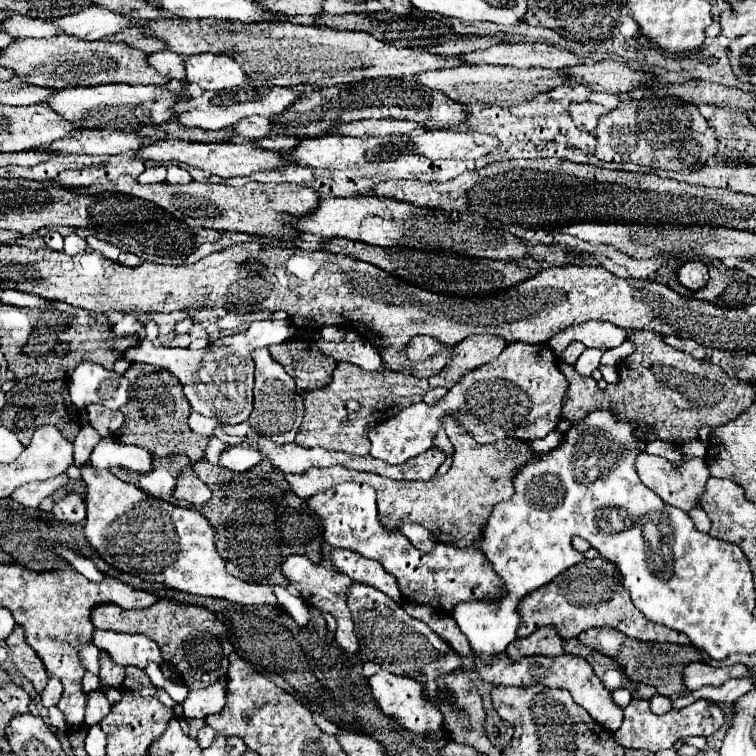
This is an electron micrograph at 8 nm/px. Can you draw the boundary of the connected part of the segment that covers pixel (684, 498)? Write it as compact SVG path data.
M642 452L636 456L636 472L640 476L640 480L654 488L658 492L660 498L664 498L666 504L672 504L684 512L688 512L690 508L698 506L700 494L704 490L704 484L710 476L708 466L704 462L704 458L684 458L680 464L672 464L670 460L662 458L662 456L654 456L648 452Z

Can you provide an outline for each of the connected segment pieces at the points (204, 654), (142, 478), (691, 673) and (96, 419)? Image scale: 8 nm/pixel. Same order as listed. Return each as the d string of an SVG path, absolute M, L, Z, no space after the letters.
M162 598L144 610L124 610L118 604L100 604L92 610L90 620L96 628L126 634L146 634L152 638L166 662L172 662L190 690L212 686L228 670L228 656L234 652L230 630L210 610L176 600Z
M166 456L166 458L154 458L154 470L148 474L134 474L130 470L122 470L116 468L114 474L128 482L138 486L140 490L144 490L146 494L152 494L154 498L178 504L178 506L186 506L186 502L178 502L172 498L174 486L176 486L176 476L178 476L178 468L184 468L184 456Z
M694 662L684 670L684 684L688 690L698 690L700 686L722 686L730 678L744 678L752 672L746 664L732 666L710 666L706 662Z
M90 404L86 410L88 410L90 424L98 430L100 436L112 436L124 422L124 416L120 410L110 410L110 408L104 408L102 404Z

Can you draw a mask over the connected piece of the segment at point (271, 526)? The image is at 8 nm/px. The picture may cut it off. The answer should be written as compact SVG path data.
M202 460L194 466L194 472L210 488L212 498L206 504L194 506L216 528L216 548L226 560L226 568L232 576L244 582L258 584L282 584L288 580L282 576L282 562L286 556L276 556L276 548L268 548L276 540L276 508L272 508L272 476L256 476L256 466L248 472L228 472L226 468L212 466Z

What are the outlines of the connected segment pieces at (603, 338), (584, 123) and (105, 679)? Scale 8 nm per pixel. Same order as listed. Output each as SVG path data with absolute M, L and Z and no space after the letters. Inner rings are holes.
M584 322L584 324L576 324L576 326L570 326L568 330L564 332L558 332L548 344L552 346L552 350L558 354L560 350L564 350L566 344L570 342L582 342L584 346L590 346L590 348L614 348L614 346L620 346L624 340L626 340L626 330L624 328L616 328L614 324L608 324L608 322Z
M582 102L582 104L570 104L568 106L568 112L570 112L570 118L574 120L574 124L580 128L580 130L588 130L592 132L596 128L596 122L598 122L598 116L606 114L608 108L602 106L602 104L594 104L594 102Z
M100 652L100 690L114 686L120 688L124 682L124 668L120 668L120 664L112 664L112 660L108 660L108 656L104 656L104 652Z

